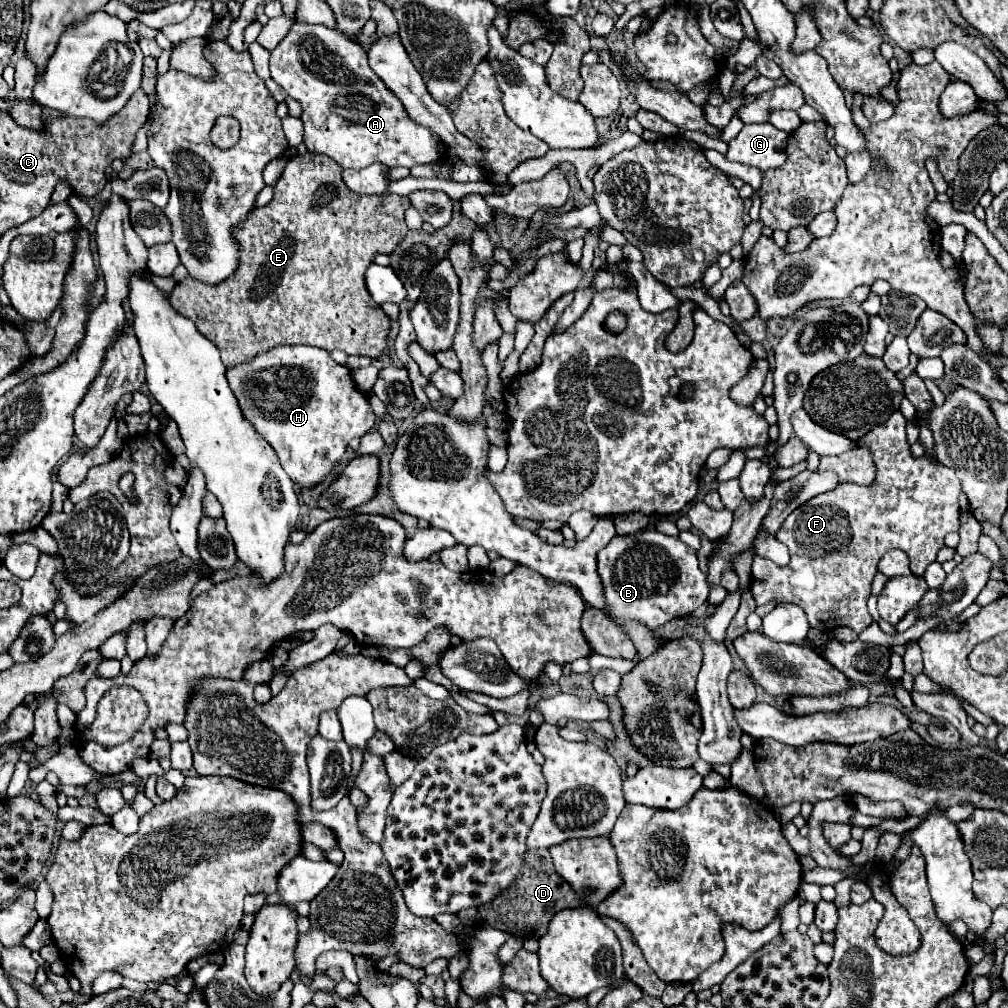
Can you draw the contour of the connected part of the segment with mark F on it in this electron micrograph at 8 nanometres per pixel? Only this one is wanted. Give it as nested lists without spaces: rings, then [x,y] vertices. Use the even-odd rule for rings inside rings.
[[[894,412],[884,424],[862,436],[862,440],[858,440],[856,444],[872,452],[872,460],[876,464],[874,486],[858,486],[854,482],[846,482],[826,494],[810,498],[806,504],[798,506],[776,532],[776,540],[790,548],[790,564],[776,566],[772,560],[760,556],[754,558],[752,564],[750,592],[756,604],[796,604],[806,612],[808,624],[820,630],[848,626],[854,632],[862,632],[864,628],[868,628],[872,624],[872,618],[868,614],[866,600],[870,596],[870,584],[882,554],[892,548],[904,550],[912,562],[912,574],[924,576],[926,566],[936,560],[936,552],[944,546],[944,536],[948,532],[960,530],[960,482],[954,470],[946,468],[930,456],[912,456],[910,444],[906,442],[906,418],[900,412]]]

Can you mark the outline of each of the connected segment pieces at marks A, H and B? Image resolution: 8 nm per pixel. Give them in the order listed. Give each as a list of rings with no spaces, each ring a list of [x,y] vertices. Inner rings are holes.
[[[292,24],[286,38],[276,46],[270,54],[270,76],[276,84],[280,84],[288,96],[296,98],[302,104],[302,122],[304,122],[304,144],[308,152],[330,156],[342,168],[360,170],[374,162],[386,166],[418,166],[418,164],[434,164],[446,158],[446,146],[430,132],[410,120],[404,104],[386,88],[386,84],[374,74],[368,66],[366,52],[360,44],[352,42],[342,32],[332,28],[322,28],[314,24]]]
[[[278,346],[278,348],[272,348],[270,352],[266,352],[262,356],[256,356],[254,360],[250,360],[246,364],[236,364],[234,368],[228,368],[226,370],[226,378],[228,378],[228,384],[230,384],[232,392],[234,392],[238,404],[242,408],[242,414],[246,416],[246,420],[250,420],[254,424],[254,430],[274,448],[274,452],[276,452],[282,468],[286,470],[286,474],[290,476],[290,480],[296,482],[300,488],[312,490],[318,484],[322,484],[328,478],[328,474],[332,472],[332,464],[340,462],[342,456],[346,454],[348,442],[352,438],[362,438],[374,426],[374,422],[376,422],[376,416],[374,416],[374,412],[370,408],[370,402],[368,402],[368,396],[356,388],[356,384],[354,384],[354,380],[350,376],[350,370],[344,368],[344,366],[340,366],[340,364],[336,364],[336,362],[332,362],[330,354],[326,350],[322,350],[322,348],[314,348],[314,346]]]
[[[656,530],[624,534],[610,540],[610,544],[598,552],[598,572],[604,582],[608,612],[620,618],[636,618],[650,630],[658,630],[672,618],[690,616],[710,594],[696,552],[678,538]]]

